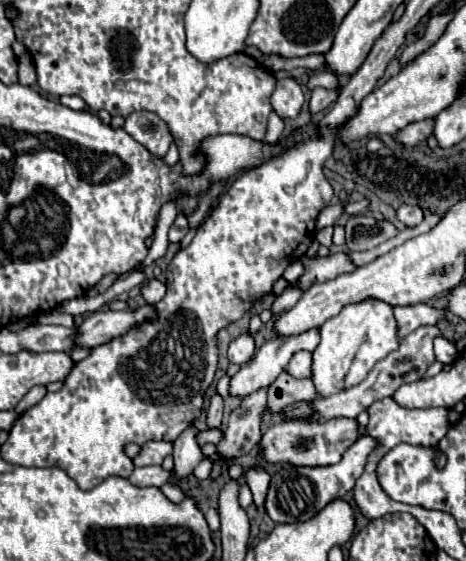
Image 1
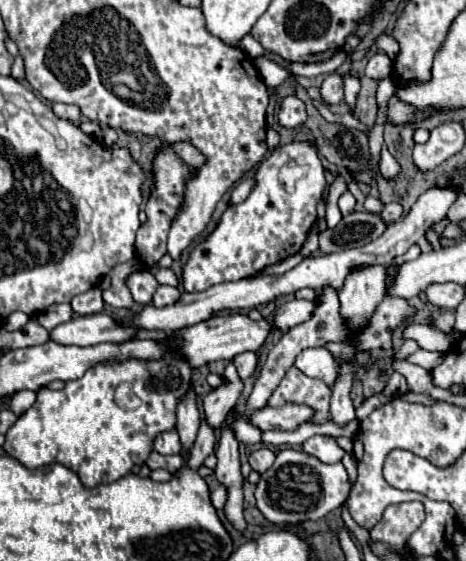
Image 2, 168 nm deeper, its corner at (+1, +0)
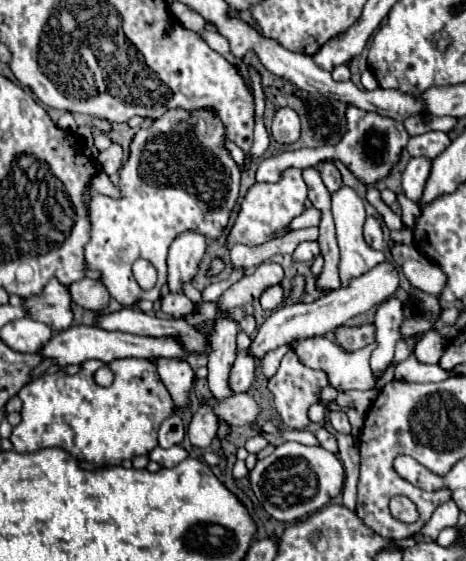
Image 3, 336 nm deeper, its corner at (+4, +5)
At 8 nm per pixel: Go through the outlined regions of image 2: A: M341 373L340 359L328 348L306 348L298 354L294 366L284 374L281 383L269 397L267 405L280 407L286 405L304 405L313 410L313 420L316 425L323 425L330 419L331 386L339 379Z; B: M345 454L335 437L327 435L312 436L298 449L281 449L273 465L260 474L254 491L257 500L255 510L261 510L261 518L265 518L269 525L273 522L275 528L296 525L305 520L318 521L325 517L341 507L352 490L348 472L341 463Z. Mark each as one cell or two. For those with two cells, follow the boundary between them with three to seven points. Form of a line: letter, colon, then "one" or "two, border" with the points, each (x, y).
A: two, border (294, 366), (310, 377), (322, 380), (329, 387)
B: two, border (301, 447), (304, 451), (326, 463), (340, 461)

